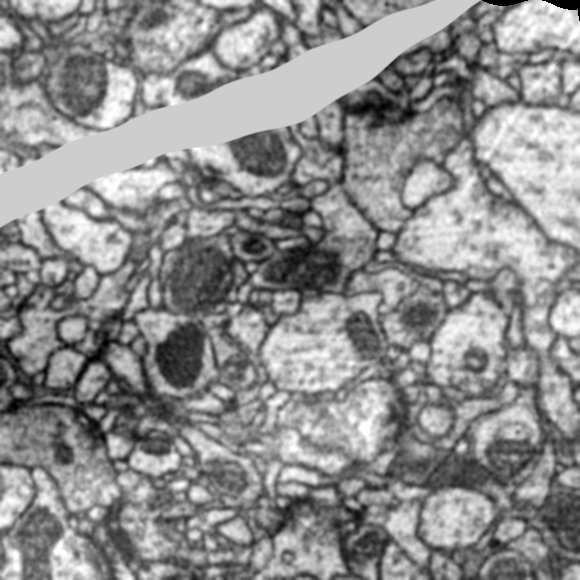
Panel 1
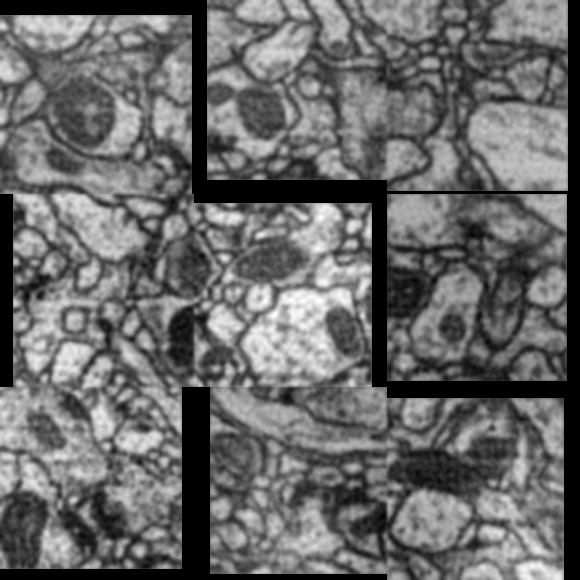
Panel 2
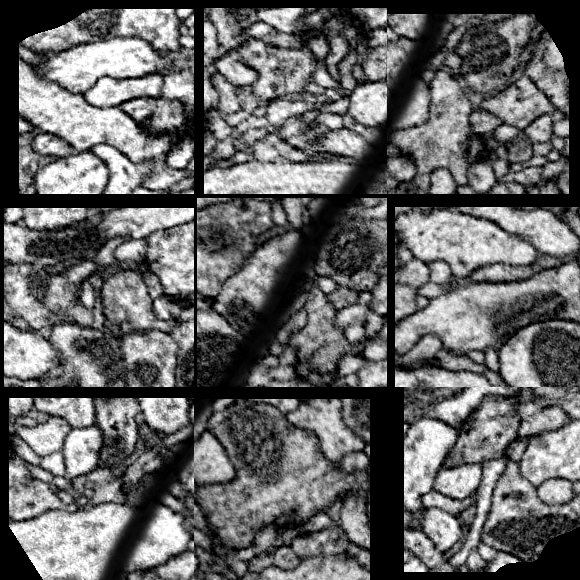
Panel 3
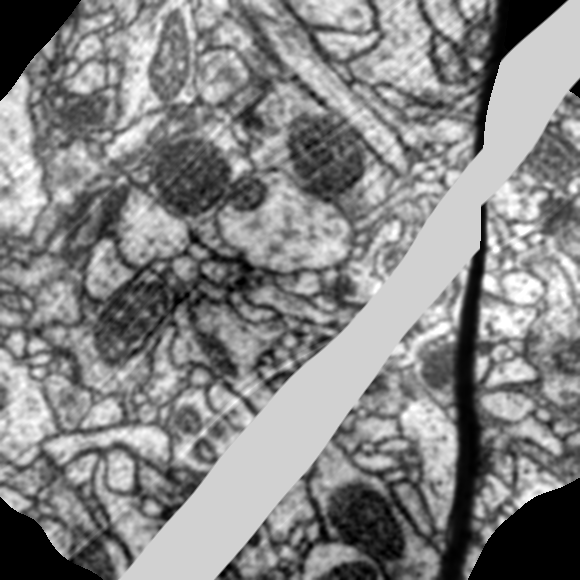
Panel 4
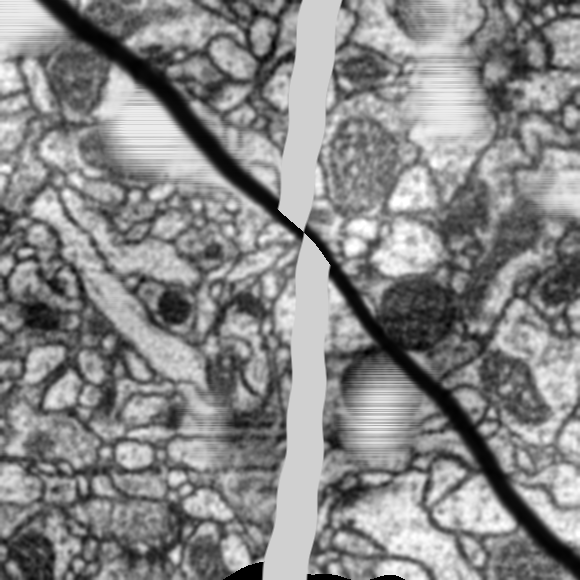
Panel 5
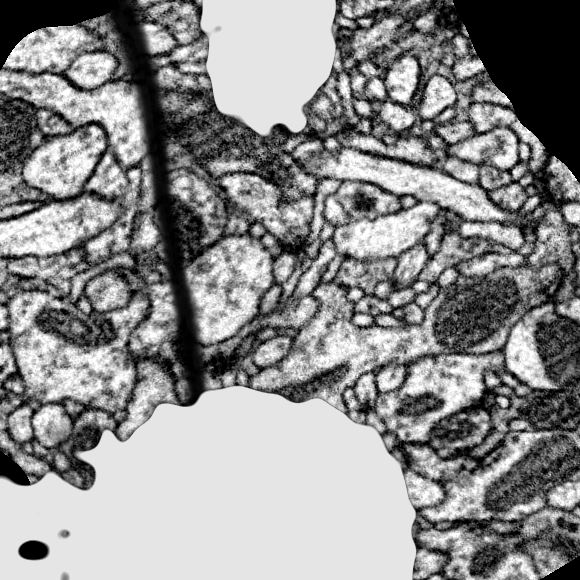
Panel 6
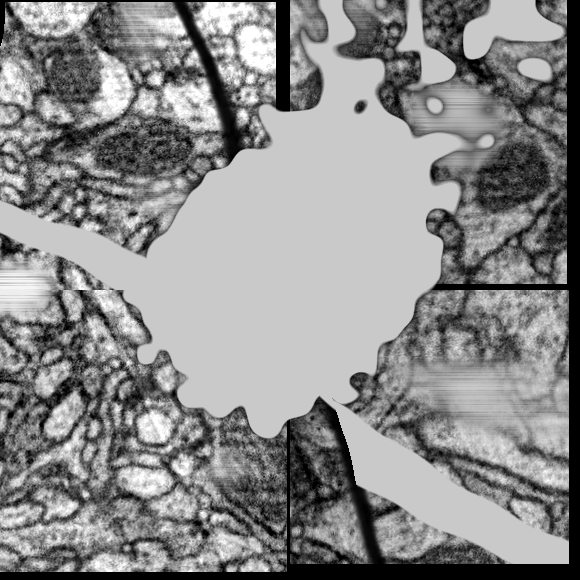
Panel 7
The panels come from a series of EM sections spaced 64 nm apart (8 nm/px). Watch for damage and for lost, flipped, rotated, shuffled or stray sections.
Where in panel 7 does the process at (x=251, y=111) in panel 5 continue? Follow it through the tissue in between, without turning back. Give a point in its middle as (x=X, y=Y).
(x=248, y=96)

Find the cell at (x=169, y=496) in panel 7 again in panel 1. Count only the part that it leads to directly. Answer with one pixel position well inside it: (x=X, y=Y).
(x=65, y=441)

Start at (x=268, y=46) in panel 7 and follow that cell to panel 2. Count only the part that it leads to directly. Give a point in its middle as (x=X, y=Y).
(x=261, y=7)

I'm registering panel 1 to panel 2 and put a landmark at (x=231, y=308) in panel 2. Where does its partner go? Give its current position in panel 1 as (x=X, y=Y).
(x=254, y=316)

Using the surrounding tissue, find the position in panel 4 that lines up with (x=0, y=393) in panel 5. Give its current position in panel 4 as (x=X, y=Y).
(x=564, y=413)

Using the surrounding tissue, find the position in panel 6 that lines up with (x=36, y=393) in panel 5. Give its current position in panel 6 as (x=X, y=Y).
(x=426, y=69)

